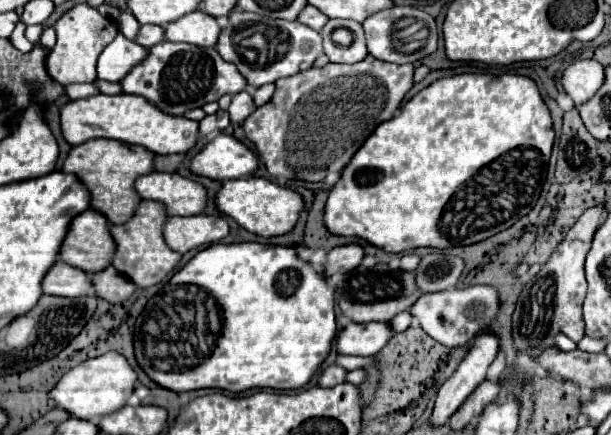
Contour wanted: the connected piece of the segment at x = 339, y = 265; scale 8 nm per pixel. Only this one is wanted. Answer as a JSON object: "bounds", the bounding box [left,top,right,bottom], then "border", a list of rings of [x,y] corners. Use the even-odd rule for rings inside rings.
{"bounds":[324,244,364,276],"border":[[[344,244],[332,248],[324,264],[324,274],[332,276],[336,272],[350,272],[362,262],[362,258],[364,258],[364,248],[360,244]]]}

